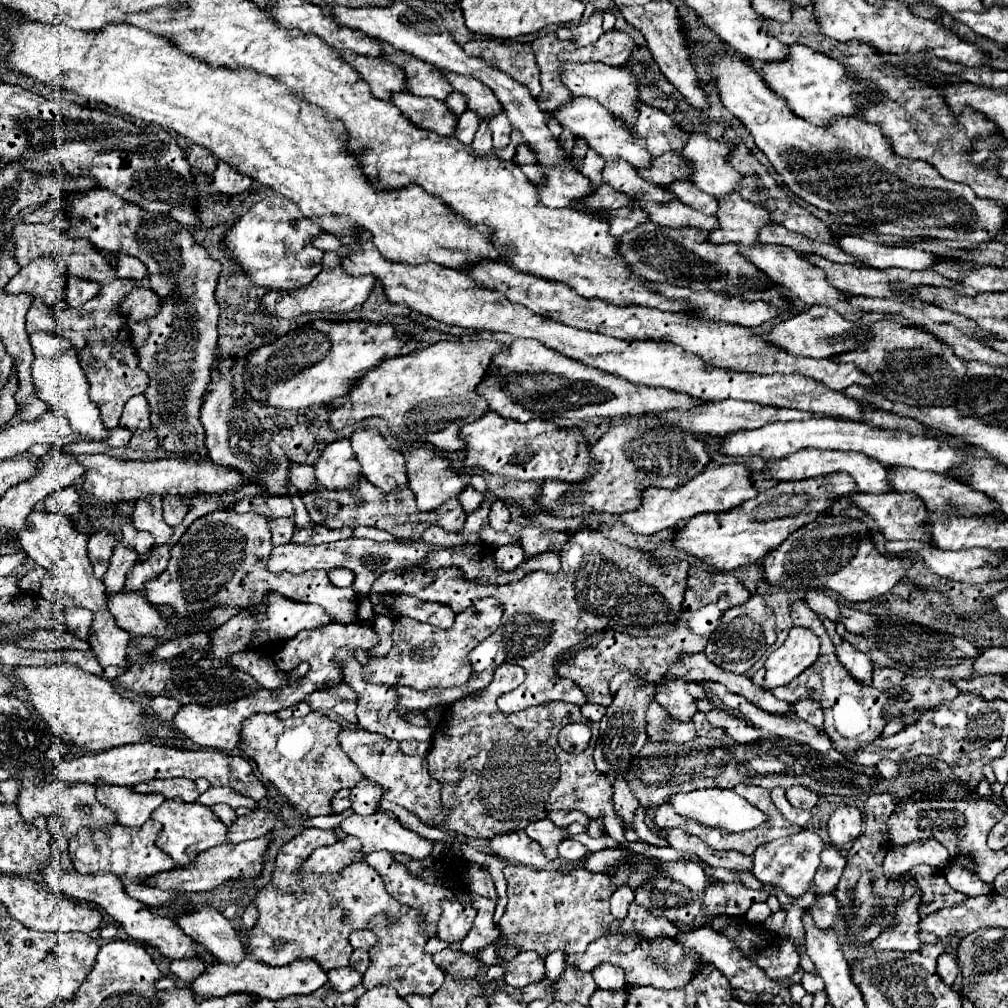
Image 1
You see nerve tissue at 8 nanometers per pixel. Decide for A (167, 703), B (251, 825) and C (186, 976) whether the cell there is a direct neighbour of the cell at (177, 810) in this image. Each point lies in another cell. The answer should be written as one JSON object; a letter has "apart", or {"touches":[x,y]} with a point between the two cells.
{"A":"apart","B":{"touches":[227,835]},"C":"apart"}

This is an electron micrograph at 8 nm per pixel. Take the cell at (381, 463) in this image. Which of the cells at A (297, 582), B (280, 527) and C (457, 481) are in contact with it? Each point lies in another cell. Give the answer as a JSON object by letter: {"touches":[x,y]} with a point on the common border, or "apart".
{"A":"apart","B":"apart","C":{"touches":[405,471]}}

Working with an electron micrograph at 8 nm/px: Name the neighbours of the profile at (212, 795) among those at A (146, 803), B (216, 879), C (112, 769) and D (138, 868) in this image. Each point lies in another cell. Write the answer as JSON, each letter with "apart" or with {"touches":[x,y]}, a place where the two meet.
{"A":"apart","B":"apart","C":{"touches":[236,791]},"D":"apart"}

